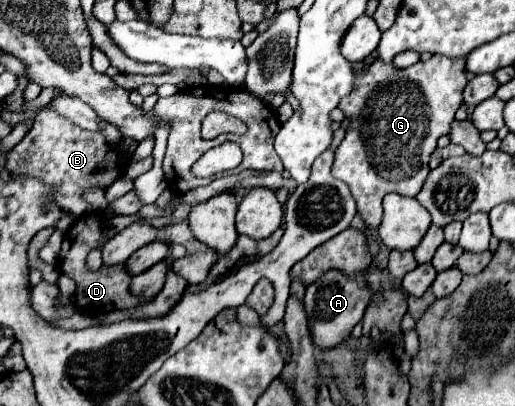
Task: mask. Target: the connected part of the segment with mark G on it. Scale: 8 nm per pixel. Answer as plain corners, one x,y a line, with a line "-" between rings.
432,56
428,62
416,62
404,70
394,68
392,64
374,60
364,72
356,74
356,88
350,96
342,98
340,108
346,116
352,116
352,124
346,130
342,144
336,148
336,160
332,166
334,178
346,182
352,190
352,196
368,228
378,228
382,220
382,198
390,192
416,196
430,172
428,158
436,148
436,140
450,132
456,110
462,104
462,92
466,86
464,76
464,58
446,58

